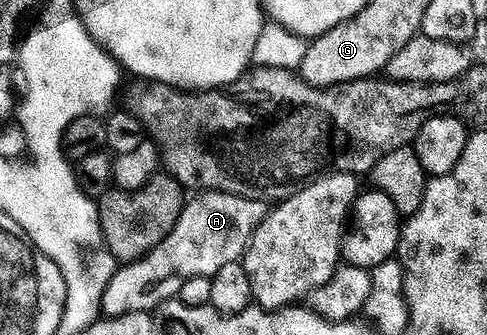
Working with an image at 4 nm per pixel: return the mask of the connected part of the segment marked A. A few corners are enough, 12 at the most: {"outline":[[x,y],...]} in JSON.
{"outline":[[197,192],[102,291],[107,317],[147,313],[188,277],[240,261],[265,202]]}

